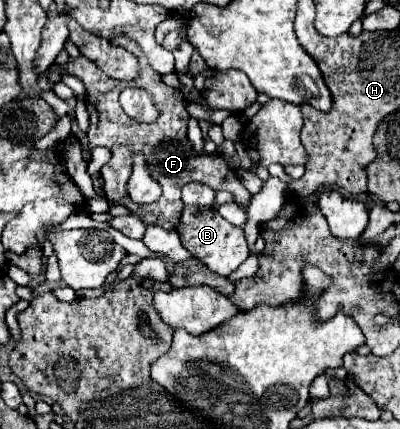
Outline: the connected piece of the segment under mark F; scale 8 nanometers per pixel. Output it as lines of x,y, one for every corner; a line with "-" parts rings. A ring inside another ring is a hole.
118,36
112,40
112,44
118,44
126,50
130,50
134,56
140,58
140,78
132,80
132,82
122,82
122,80
112,80
108,78
94,62
90,62
88,58
80,56
80,58
70,58
68,62
68,72
76,78
82,80
84,88
86,88
86,110
88,110
88,116
90,116
90,126
88,126
88,144
82,148
82,156
86,162
92,160
92,150
98,148
98,146
104,146
112,152
112,158
110,162
106,162
100,170
102,178
104,178
104,194
106,198
124,208
128,208
132,214
144,214
144,212
150,212
156,216
156,226
164,228
164,230
174,230
178,220
180,220
180,212
182,212
182,200
180,200
180,190
184,184
188,182
204,182
208,184
210,188
214,190
228,190
230,194
234,194
236,202
246,208
246,204
250,202
250,192
240,184
236,172
226,164
224,158
216,156
216,158
210,158
210,156
198,156
190,142
188,142
188,136
186,136
186,130
188,130
188,112
186,112
186,100
184,96
174,90
174,88
168,88
162,80
160,80
160,74
154,72
144,56
144,52
138,48
138,44
128,38
128,36
-
126,86
132,86
132,88
144,88
150,92
152,100
156,102
156,108
160,112
158,120
152,122
152,124
142,124
142,122
136,122
132,120
120,106
118,102
118,96
120,92
126,88
-
134,152
142,152
148,160
148,168
152,172
152,176
160,182
162,186
162,198
156,202
156,204
148,204
148,206
140,206
140,204
134,204
130,198
126,198
126,180
130,178
130,168
132,168
132,160
130,156

